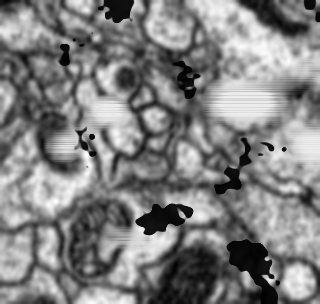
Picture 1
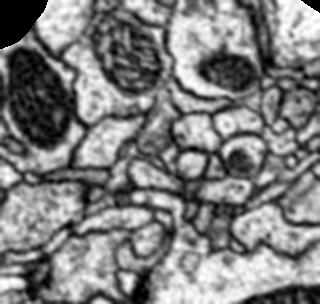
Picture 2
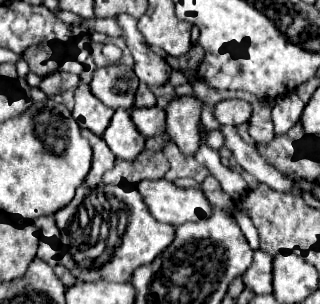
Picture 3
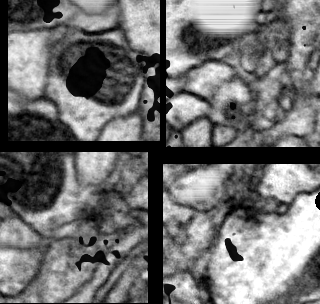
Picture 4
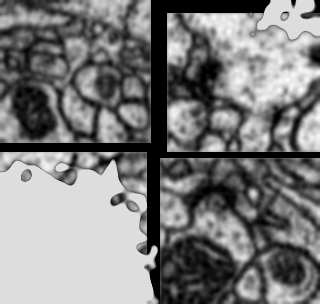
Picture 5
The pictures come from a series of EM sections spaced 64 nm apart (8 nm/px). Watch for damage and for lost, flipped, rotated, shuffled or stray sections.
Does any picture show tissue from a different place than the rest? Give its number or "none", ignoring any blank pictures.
none

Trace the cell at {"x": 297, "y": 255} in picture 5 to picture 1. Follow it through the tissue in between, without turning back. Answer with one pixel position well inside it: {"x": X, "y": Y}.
{"x": 299, "y": 281}

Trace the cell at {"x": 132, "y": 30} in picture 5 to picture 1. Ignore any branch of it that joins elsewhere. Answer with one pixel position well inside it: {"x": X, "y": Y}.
{"x": 166, "y": 25}

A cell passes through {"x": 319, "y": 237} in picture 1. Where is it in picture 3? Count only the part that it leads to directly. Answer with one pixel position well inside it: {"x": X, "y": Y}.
{"x": 286, "y": 225}

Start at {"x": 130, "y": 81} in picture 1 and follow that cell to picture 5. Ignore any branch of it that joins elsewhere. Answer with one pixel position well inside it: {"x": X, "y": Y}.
{"x": 101, "y": 85}

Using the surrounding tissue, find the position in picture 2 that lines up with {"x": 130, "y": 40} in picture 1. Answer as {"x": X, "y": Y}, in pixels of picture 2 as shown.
{"x": 270, "y": 189}

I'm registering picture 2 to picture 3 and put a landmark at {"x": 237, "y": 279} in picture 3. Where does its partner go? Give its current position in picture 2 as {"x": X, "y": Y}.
{"x": 12, "y": 146}

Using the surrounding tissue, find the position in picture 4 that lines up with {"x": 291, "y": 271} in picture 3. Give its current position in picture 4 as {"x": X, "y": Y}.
{"x": 17, "y": 269}

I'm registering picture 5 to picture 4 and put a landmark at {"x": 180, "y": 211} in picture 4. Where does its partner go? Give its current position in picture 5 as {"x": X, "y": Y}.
{"x": 213, "y": 143}

